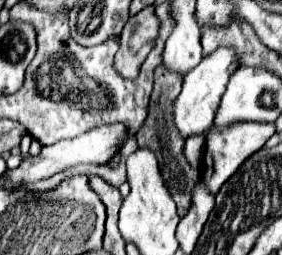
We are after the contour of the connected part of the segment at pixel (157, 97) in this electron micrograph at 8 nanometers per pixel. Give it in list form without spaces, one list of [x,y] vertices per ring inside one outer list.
[[[160,64],[154,70],[154,90],[150,96],[150,110],[148,110],[148,118],[142,124],[142,128],[136,132],[138,138],[138,146],[146,146],[150,148],[160,164],[164,182],[178,206],[178,216],[184,216],[188,212],[190,206],[190,196],[192,196],[192,186],[196,186],[196,178],[198,172],[190,166],[190,162],[184,158],[184,138],[180,138],[180,132],[174,124],[174,100],[180,94],[180,86],[182,86],[182,76],[178,72],[168,70],[164,64]]]

